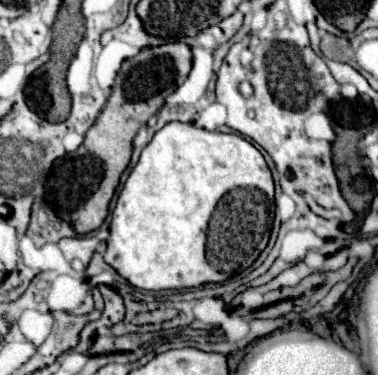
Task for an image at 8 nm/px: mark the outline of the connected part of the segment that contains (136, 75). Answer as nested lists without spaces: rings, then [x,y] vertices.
[[[166,43],[160,47],[142,49],[136,57],[122,63],[112,87],[112,95],[108,97],[108,103],[96,123],[86,133],[84,143],[76,151],[56,159],[46,179],[46,203],[52,205],[52,211],[68,221],[76,233],[90,233],[104,223],[118,179],[130,163],[132,139],[138,127],[162,107],[164,97],[174,87],[184,83],[190,69],[192,51],[186,43]]]

